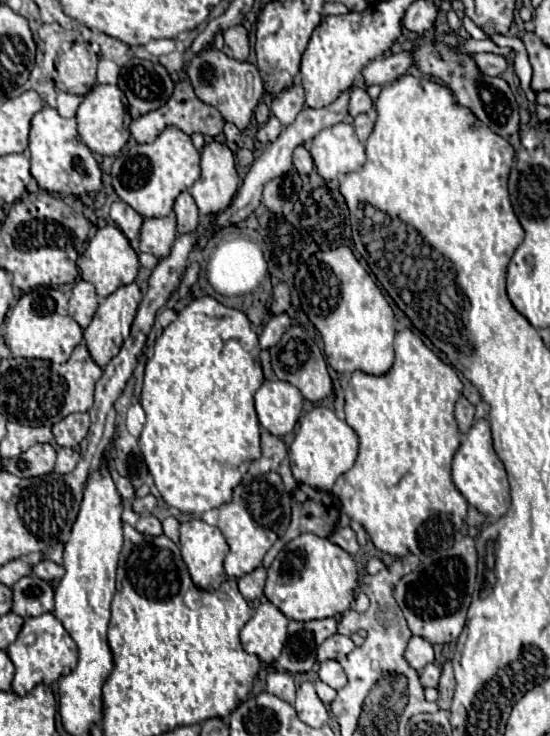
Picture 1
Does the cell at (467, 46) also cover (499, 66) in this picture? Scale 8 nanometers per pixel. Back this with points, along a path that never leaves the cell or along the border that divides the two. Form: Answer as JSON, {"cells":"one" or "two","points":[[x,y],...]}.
{"cells":"two","points":[[472,56],[477,53],[491,52],[495,53],[496,55],[502,55],[503,57],[506,57]]}

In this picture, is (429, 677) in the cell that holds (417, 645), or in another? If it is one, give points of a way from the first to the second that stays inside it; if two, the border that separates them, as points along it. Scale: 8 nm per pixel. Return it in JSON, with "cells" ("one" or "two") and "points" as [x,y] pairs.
{"cells":"two","points":[[418,672],[421,672],[429,663],[434,663]]}

